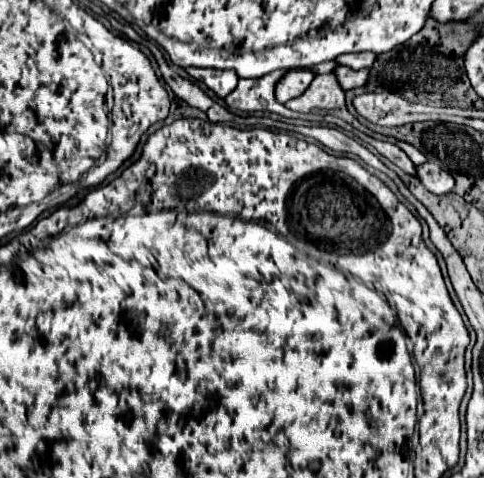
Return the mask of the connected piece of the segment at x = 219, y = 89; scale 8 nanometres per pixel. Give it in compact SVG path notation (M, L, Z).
M187 68L187 74L195 80L207 84L219 98L225 98L237 86L237 74L233 70L213 70L213 68Z

